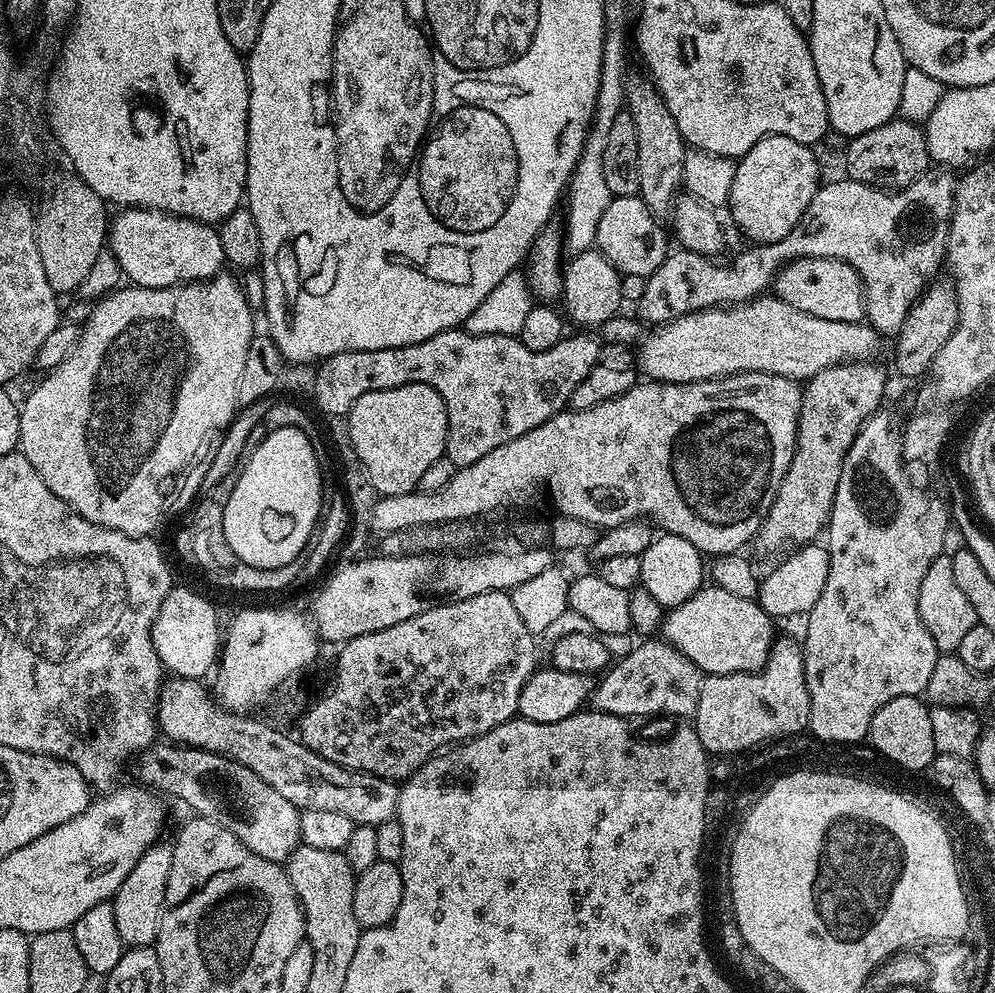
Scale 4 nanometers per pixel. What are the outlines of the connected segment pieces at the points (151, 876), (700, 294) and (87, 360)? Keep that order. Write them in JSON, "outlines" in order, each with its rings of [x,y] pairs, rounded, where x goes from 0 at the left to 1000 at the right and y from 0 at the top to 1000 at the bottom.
{"outlines":[[[[158,848],[145,857],[135,876],[127,880],[123,892],[111,907],[115,916],[115,928],[119,932],[119,941],[129,955],[148,955],[156,952],[173,871],[173,850],[165,849]]],[[[945,167],[934,168],[933,172],[927,174],[922,181],[915,183],[915,187],[903,189],[899,191],[889,191],[881,189],[875,185],[867,185],[855,179],[847,179],[848,181],[838,181],[834,185],[832,183],[825,184],[824,189],[818,195],[818,199],[814,199],[814,207],[810,207],[810,216],[806,216],[806,220],[802,224],[802,228],[798,228],[798,232],[794,232],[794,236],[790,236],[790,240],[786,240],[777,246],[760,246],[752,248],[749,254],[744,254],[737,260],[736,266],[723,266],[723,261],[714,258],[703,258],[696,254],[686,252],[672,253],[671,259],[665,264],[665,268],[661,268],[661,272],[657,272],[657,276],[653,276],[647,284],[645,292],[645,300],[638,303],[637,310],[640,310],[642,321],[650,324],[655,328],[662,328],[671,325],[672,322],[680,318],[688,318],[694,314],[707,314],[709,310],[723,310],[725,308],[739,308],[754,302],[759,302],[769,293],[768,290],[777,285],[780,281],[780,275],[788,269],[794,262],[805,262],[806,260],[838,260],[839,262],[849,262],[856,271],[864,277],[868,283],[868,317],[871,325],[875,326],[876,331],[883,334],[885,339],[896,340],[902,334],[907,332],[907,328],[911,324],[911,316],[915,316],[915,312],[919,308],[919,304],[929,295],[930,290],[934,289],[935,283],[942,277],[941,273],[946,273],[947,267],[951,262],[951,251],[953,249],[953,226],[957,222],[957,208],[959,207],[959,199],[961,198],[961,182],[962,178],[956,172],[950,171]]],[[[228,276],[166,290],[122,288],[116,294],[110,294],[93,310],[96,311],[89,316],[88,323],[82,326],[80,342],[71,356],[57,371],[51,372],[45,378],[48,380],[25,403],[22,403],[18,451],[24,456],[30,469],[38,473],[42,485],[46,485],[48,492],[58,502],[65,504],[79,520],[98,530],[119,534],[128,540],[152,541],[153,535],[160,530],[161,523],[172,514],[173,507],[188,489],[189,474],[196,469],[197,462],[205,451],[205,442],[212,435],[220,436],[228,432],[238,420],[239,385],[243,381],[243,372],[247,369],[247,352],[251,352],[251,344],[255,337],[253,310],[249,307],[249,298],[245,295],[244,288]]]]}

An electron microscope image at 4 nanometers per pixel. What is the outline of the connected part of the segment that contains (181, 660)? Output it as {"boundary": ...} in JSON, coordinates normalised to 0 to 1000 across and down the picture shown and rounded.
{"boundary":[[[174,590],[167,598],[167,602],[153,627],[153,646],[162,669],[174,682],[186,685],[205,683],[209,676],[209,680],[214,676],[223,656],[223,628],[221,632],[221,624],[217,621],[216,610],[203,597],[196,596],[193,592]]]}

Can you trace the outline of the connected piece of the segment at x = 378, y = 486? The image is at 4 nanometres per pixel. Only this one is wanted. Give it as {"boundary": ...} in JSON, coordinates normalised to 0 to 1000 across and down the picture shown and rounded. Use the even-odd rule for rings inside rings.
{"boundary":[[[409,387],[392,393],[376,393],[372,397],[364,397],[360,405],[350,414],[348,420],[348,437],[376,489],[376,493],[382,499],[395,499],[396,497],[408,497],[420,492],[420,481],[440,461],[448,458],[450,450],[450,418],[448,409],[440,397],[427,387]]]}

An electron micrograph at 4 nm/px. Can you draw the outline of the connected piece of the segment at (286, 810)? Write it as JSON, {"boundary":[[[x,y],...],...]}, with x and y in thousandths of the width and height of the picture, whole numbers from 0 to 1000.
{"boundary":[[[158,747],[145,754],[136,769],[140,789],[154,797],[181,804],[196,821],[219,828],[260,863],[281,870],[288,867],[303,849],[303,817],[292,812],[279,796],[272,795],[259,779],[232,762],[201,753]]]}

